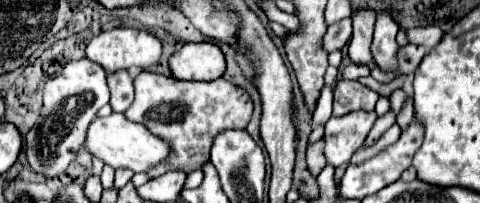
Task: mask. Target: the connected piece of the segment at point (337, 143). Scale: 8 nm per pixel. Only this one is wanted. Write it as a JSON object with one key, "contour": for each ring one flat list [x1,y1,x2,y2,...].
{"contour":[[351,111,341,117,331,117,323,137,327,163,335,167,347,165,351,155,365,143,375,119,375,111]]}

